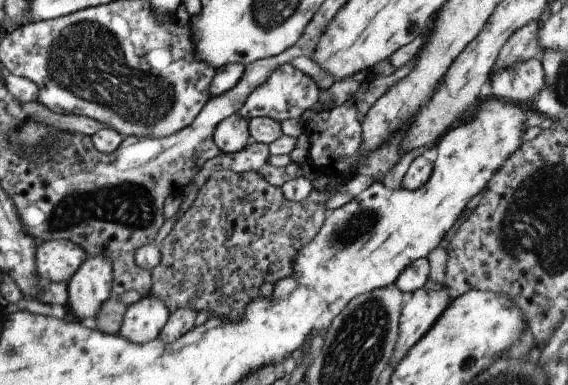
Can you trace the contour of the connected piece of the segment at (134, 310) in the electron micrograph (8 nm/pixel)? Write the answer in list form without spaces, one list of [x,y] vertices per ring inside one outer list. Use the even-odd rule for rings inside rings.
[[[152,296],[139,299],[127,307],[118,335],[137,344],[151,342],[160,336],[169,315],[163,300]]]

